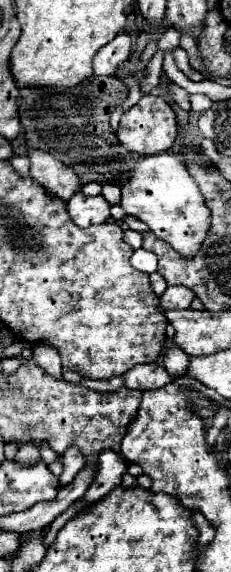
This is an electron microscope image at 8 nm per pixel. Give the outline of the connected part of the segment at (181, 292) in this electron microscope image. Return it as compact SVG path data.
M168 287L160 297L160 305L166 309L188 309L196 299L196 293L188 287Z

